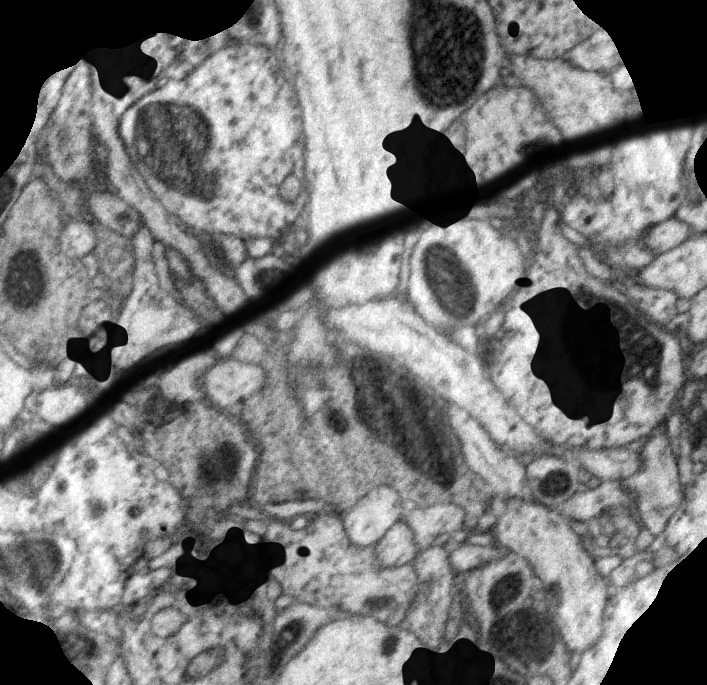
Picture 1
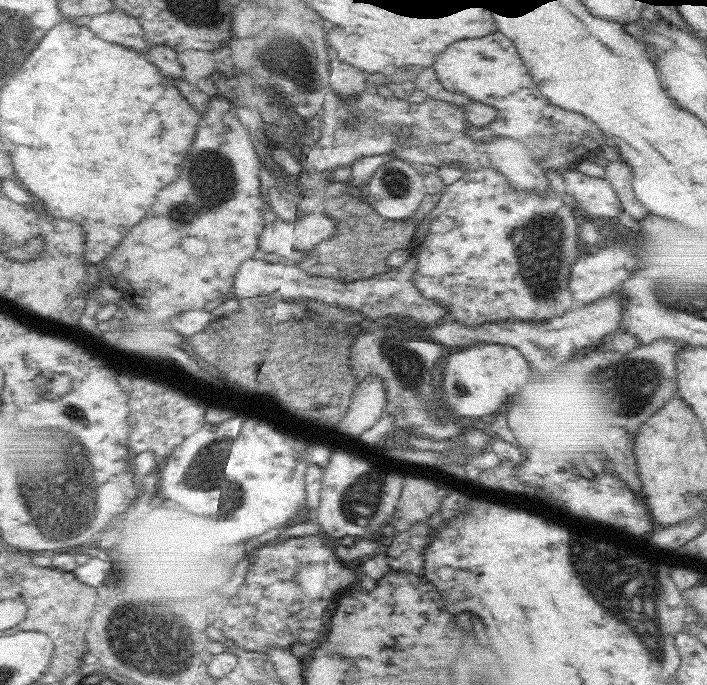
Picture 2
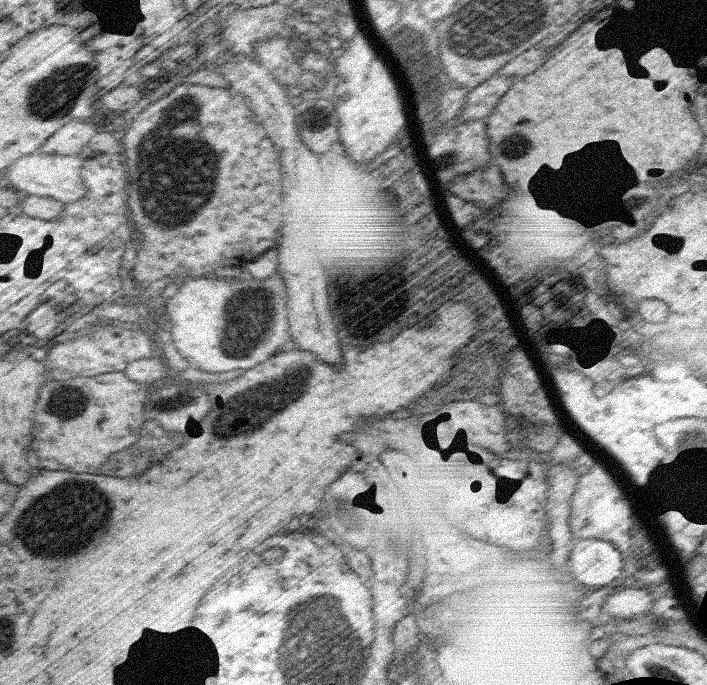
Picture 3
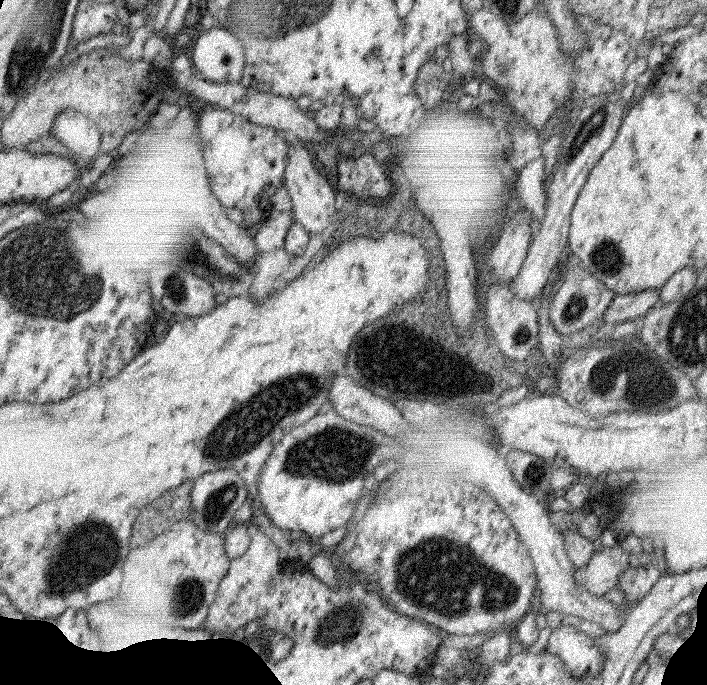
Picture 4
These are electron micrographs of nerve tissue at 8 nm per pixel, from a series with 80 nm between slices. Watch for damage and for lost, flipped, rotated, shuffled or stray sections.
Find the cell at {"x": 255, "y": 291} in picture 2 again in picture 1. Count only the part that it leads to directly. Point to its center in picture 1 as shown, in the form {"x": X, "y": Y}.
{"x": 365, "y": 523}

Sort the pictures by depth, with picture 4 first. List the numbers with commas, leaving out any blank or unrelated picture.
4, 3, 1, 2

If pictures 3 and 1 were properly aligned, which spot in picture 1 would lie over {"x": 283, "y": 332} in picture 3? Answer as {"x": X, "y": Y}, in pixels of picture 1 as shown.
{"x": 417, "y": 302}

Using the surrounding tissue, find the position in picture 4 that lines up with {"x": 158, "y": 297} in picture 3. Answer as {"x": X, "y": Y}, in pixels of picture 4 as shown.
{"x": 318, "y": 546}

